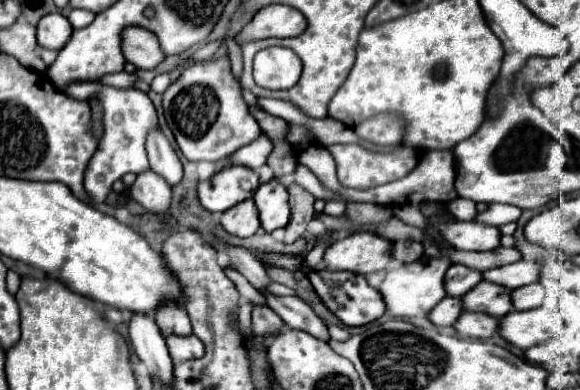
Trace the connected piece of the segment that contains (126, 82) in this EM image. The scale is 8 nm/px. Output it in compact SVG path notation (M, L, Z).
M120 71L120 73L114 73L114 75L102 77L102 83L104 83L104 85L112 85L112 87L116 87L116 89L136 87L136 81L138 81L138 77L126 73L126 71Z

